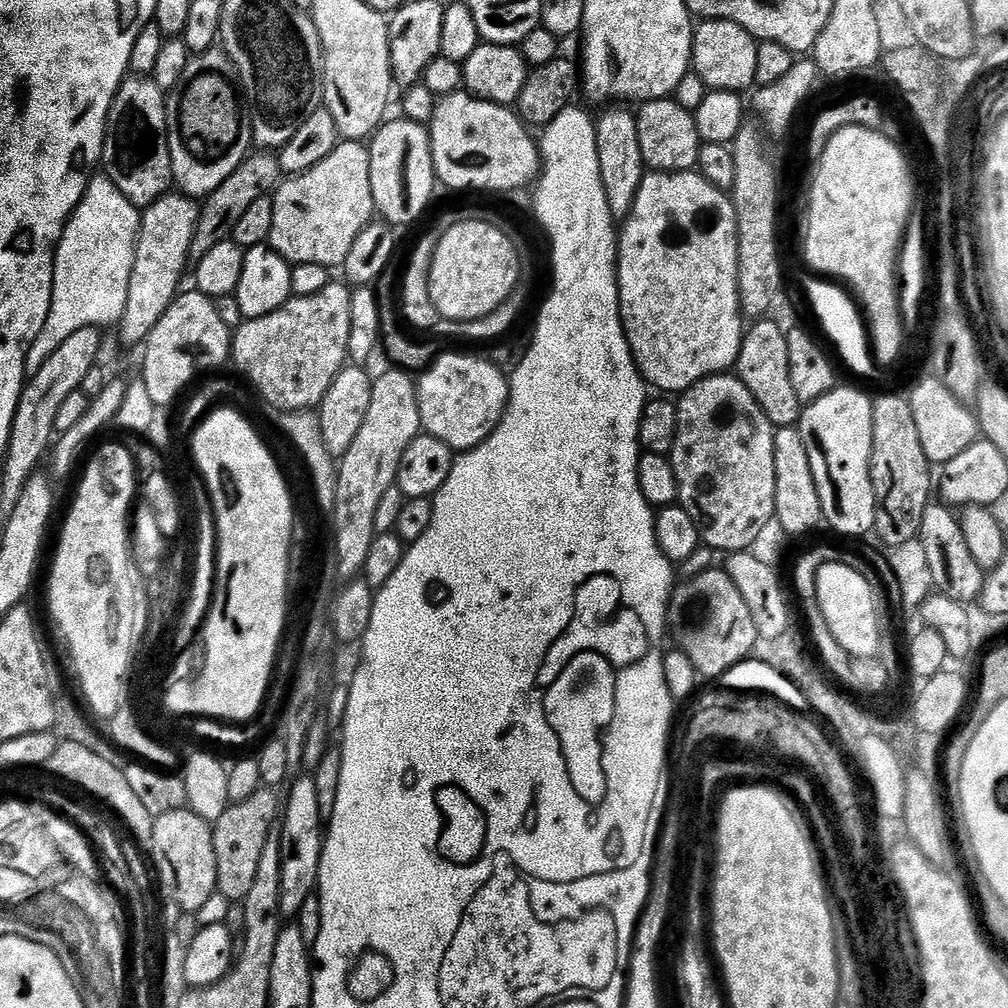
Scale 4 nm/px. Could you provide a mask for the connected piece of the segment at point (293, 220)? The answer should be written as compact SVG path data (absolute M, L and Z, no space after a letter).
M345 139L337 143L336 149L318 166L306 170L301 176L285 179L275 189L271 197L273 204L273 224L269 230L267 243L279 256L283 256L289 264L317 264L320 268L332 268L343 265L350 254L355 239L362 234L365 227L373 223L376 203L370 190L370 166L372 154L367 147L363 148L360 140Z

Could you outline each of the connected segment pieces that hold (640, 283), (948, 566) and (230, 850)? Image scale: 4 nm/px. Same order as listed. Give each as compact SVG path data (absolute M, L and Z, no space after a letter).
M649 171L644 176L640 188L633 200L632 212L623 221L618 232L618 247L616 249L616 285L620 287L620 321L624 324L624 333L628 336L628 345L632 347L632 356L636 359L636 367L640 375L649 385L661 388L661 393L683 394L693 388L699 380L708 376L719 376L727 373L740 356L740 347L744 341L746 320L740 311L740 296L736 276L739 270L739 252L736 231L735 206L731 195L721 188L716 188L699 171L690 172L654 172Z
M938 502L935 503L936 504L929 503L925 505L924 511L921 513L921 522L918 529L918 539L924 546L924 551L926 552L926 560L928 560L933 585L941 595L948 597L948 599L965 606L971 605L970 602L975 603L980 597L986 577L985 573L977 566L974 558L972 558L972 554L970 554L968 550L959 519L954 518L951 513L953 511L947 505Z
M272 790L256 792L250 798L233 803L222 814L222 818L215 820L212 841L216 855L216 890L221 897L224 895L228 900L243 902L250 894L267 836L278 820L276 811L279 813L282 808L275 794Z

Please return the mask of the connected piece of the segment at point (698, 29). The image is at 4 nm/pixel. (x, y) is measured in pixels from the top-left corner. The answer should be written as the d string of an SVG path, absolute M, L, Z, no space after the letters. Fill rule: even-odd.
M704 20L695 25L692 37L694 72L709 89L744 94L748 87L756 84L759 49L756 37L742 26L729 20Z

